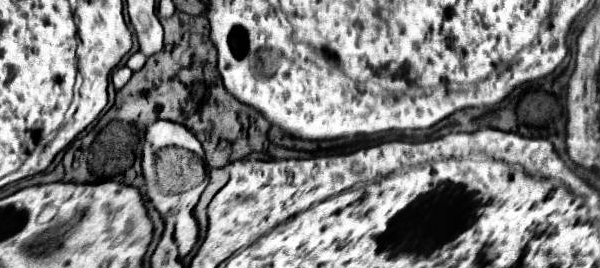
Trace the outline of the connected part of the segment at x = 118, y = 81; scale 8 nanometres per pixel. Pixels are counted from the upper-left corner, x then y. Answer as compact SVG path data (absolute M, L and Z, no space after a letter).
M120 67L120 69L116 69L116 71L114 71L114 75L112 75L114 89L116 89L116 91L118 91L118 89L122 89L122 87L130 81L130 75L132 75L132 71L130 71L128 67Z

